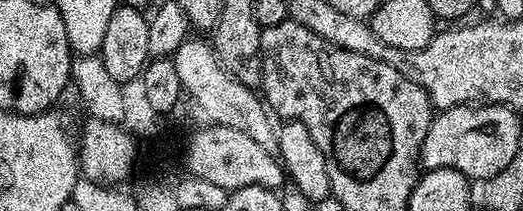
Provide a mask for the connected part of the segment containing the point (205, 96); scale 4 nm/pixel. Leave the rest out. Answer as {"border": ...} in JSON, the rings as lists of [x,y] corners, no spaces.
{"border":[[[189,38],[173,53],[172,59],[177,67],[179,81],[184,92],[198,104],[212,124],[230,126],[240,130],[258,142],[263,149],[275,151],[276,128],[271,124],[271,115],[261,97],[244,83],[238,82],[220,64],[211,45],[204,39]]]}

